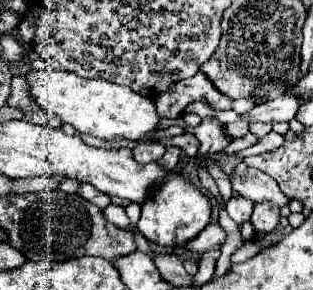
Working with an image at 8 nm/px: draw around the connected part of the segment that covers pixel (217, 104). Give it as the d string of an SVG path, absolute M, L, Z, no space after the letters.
M195 73L191 79L185 79L183 83L171 85L163 95L157 95L155 99L155 109L159 117L165 119L175 119L179 117L185 107L193 101L203 101L211 109L231 109L231 103L223 93L215 91L211 81L203 73Z

